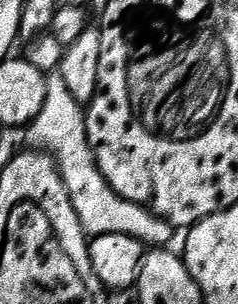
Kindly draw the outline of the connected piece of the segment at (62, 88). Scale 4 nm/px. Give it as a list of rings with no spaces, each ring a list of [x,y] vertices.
[[[57,73],[46,75],[46,96],[44,109],[28,124],[26,139],[35,151],[44,151],[54,159],[58,171],[62,175],[64,185],[68,189],[68,197],[76,209],[76,217],[80,217],[80,225],[87,236],[107,235],[108,233],[124,233],[128,237],[136,237],[144,245],[154,249],[162,249],[173,241],[176,229],[168,221],[150,212],[149,207],[141,207],[116,193],[104,181],[100,169],[94,160],[92,149],[88,145],[86,132],[86,112],[83,104],[68,93],[68,85],[64,85],[64,77]]]

